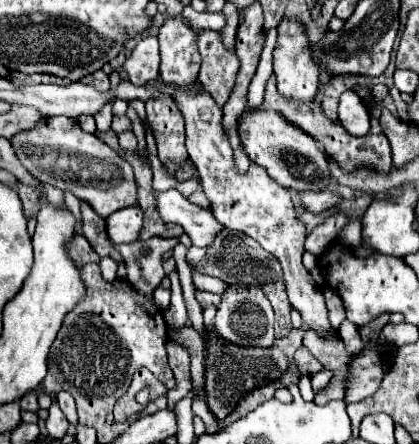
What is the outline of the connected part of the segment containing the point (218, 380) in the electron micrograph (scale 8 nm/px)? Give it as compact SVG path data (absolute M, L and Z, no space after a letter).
M209 333L205 347L207 347L207 351L205 351L205 357L207 357L205 389L207 389L209 409L213 411L213 415L217 419L225 419L233 411L239 397L243 397L247 391L279 379L283 375L283 371L287 369L287 357L279 347L245 349L245 347L237 347L237 345L221 341L215 333Z

